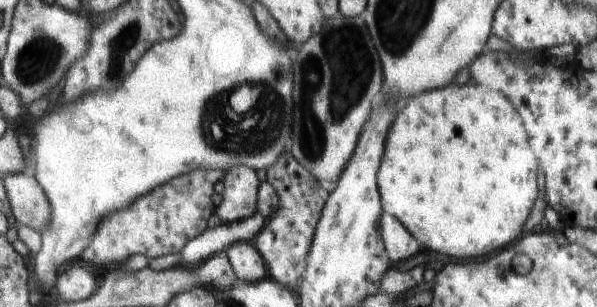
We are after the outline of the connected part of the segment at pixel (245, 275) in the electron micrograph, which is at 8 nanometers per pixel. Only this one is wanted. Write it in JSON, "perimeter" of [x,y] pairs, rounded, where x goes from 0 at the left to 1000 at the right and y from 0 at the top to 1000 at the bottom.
{"perimeter":[[[392,792],[375,824],[399,912],[424,922],[446,906],[444,847],[422,792]]]}

